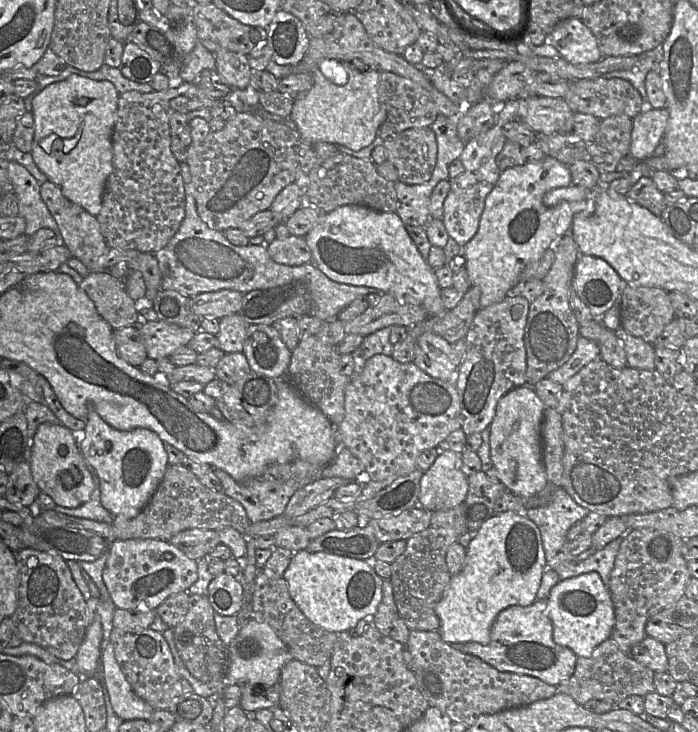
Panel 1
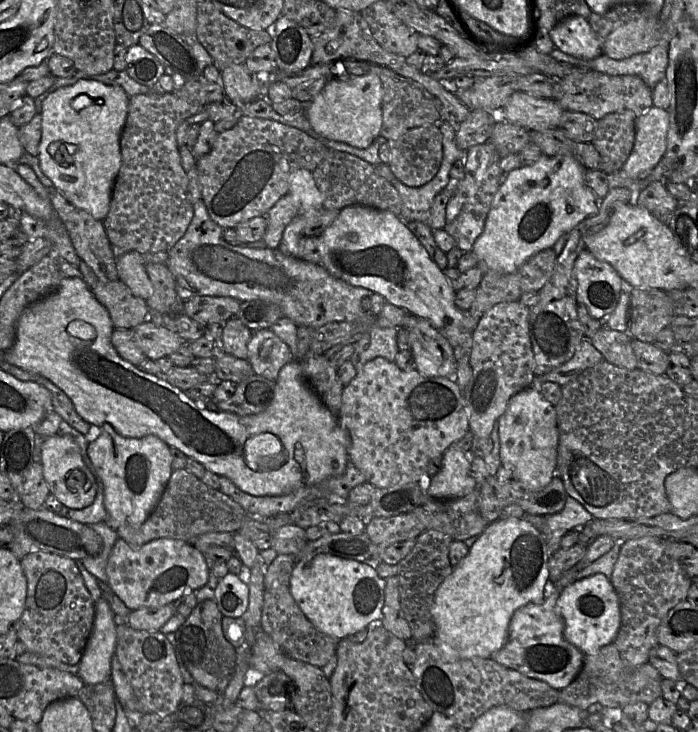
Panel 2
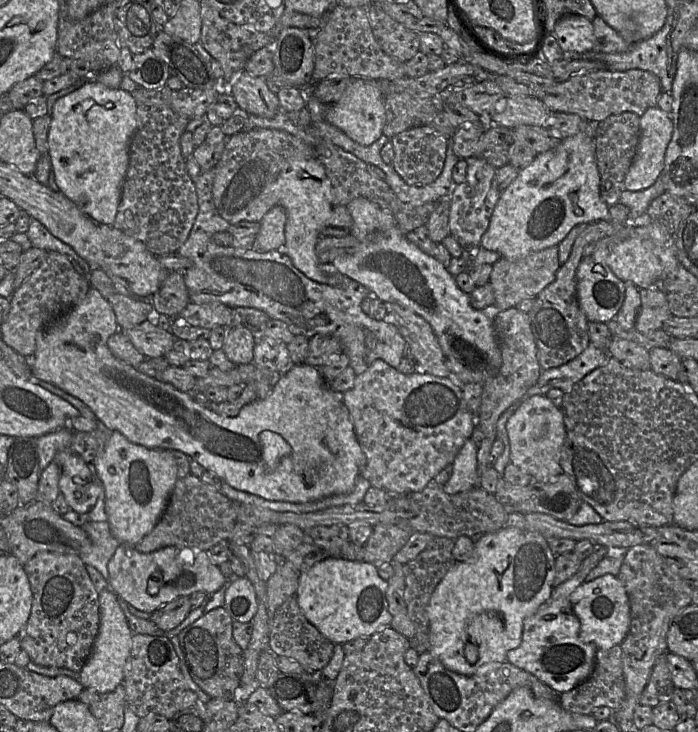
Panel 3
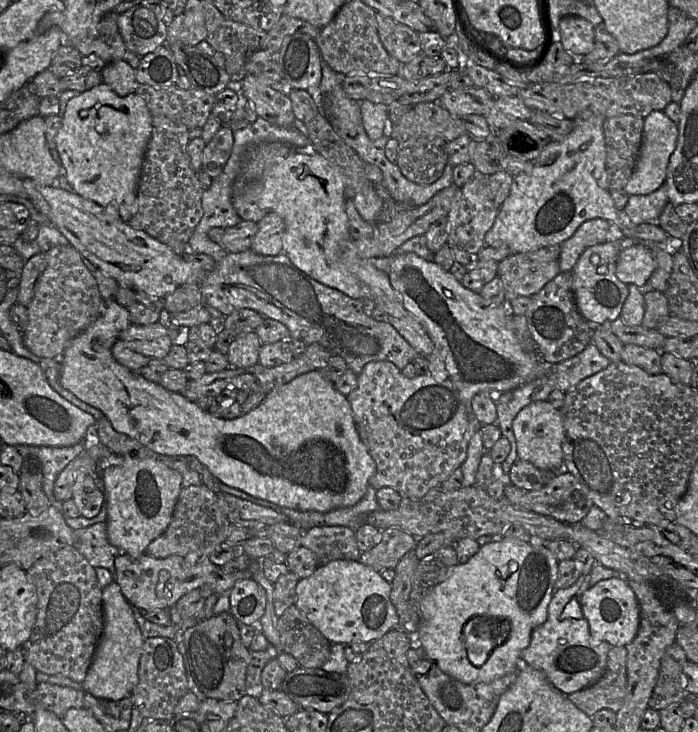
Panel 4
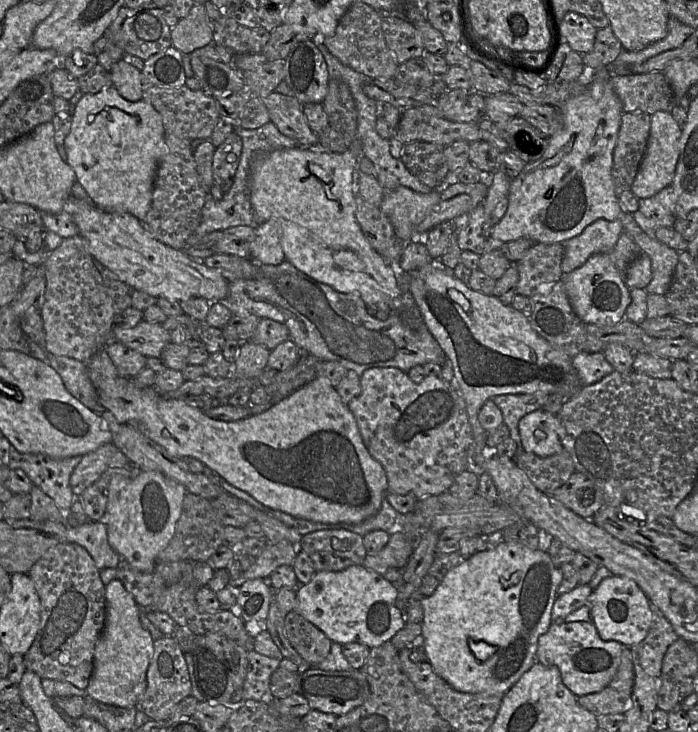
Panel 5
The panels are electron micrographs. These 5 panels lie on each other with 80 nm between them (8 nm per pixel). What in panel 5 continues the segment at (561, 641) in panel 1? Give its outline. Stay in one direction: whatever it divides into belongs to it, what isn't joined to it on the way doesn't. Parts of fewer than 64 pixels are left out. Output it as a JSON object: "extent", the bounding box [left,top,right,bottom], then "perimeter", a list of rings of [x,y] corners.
{"extent":[589,575,653,647],"perimeter":[[[613,575],[605,578],[589,597],[590,617],[601,639],[631,647],[647,636],[653,621],[651,603],[642,589],[631,579]]]}

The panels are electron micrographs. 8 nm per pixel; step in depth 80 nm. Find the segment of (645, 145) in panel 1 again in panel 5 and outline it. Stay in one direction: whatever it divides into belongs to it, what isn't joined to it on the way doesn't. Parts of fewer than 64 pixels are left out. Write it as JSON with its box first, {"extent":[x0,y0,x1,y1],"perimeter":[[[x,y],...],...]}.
{"extent":[630,111,682,198],"perimeter":[[[658,111],[651,115],[650,135],[646,151],[630,189],[637,198],[650,198],[671,185],[679,159],[678,143],[681,134],[682,128],[669,111]]]}

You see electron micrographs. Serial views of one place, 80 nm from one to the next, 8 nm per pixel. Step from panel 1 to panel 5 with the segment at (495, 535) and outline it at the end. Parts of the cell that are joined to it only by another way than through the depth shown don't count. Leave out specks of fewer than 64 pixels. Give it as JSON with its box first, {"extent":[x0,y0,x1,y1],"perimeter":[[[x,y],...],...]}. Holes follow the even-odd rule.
{"extent":[417,542,561,695],"perimeter":[[[500,542],[493,548],[488,548],[470,558],[462,561],[458,566],[451,569],[432,595],[421,600],[424,617],[422,633],[417,644],[421,644],[427,654],[428,661],[435,673],[445,680],[455,690],[465,693],[504,695],[536,662],[536,651],[539,637],[544,634],[551,623],[553,604],[558,596],[557,588],[561,582],[560,568],[554,565],[550,556],[543,549],[531,550],[514,542]],[[473,642],[482,643],[491,647],[490,655],[484,659],[484,651],[473,648]]]}

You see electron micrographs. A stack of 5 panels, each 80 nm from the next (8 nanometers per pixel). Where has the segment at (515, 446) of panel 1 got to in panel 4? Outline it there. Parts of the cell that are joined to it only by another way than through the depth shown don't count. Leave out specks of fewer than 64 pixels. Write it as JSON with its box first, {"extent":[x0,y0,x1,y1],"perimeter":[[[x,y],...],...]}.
{"extent":[512,401,564,471],"perimeter":[[[536,401],[520,410],[512,423],[516,440],[517,459],[532,463],[544,471],[563,470],[562,443],[564,428],[561,413],[549,401]]]}

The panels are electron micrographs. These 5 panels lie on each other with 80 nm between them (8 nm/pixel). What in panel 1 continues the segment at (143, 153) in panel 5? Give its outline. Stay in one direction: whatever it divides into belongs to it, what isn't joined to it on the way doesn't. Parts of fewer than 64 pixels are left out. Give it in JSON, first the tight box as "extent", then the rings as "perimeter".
{"extent":[31,75,120,217],"perimeter":[[[71,75],[46,86],[32,100],[35,133],[31,154],[36,165],[68,200],[95,217],[101,211],[105,184],[113,170],[112,132],[117,119],[119,97],[120,93],[109,81]]]}

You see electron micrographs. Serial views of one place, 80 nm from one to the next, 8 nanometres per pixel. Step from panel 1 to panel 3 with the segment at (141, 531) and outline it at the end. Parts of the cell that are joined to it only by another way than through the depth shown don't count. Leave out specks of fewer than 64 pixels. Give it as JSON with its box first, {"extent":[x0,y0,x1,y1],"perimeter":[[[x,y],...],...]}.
{"extent":[133,474,237,553],"perimeter":[[[189,474],[178,478],[159,521],[143,539],[133,546],[141,553],[175,546],[207,551],[214,545],[229,540],[237,524],[234,502],[213,487]]]}

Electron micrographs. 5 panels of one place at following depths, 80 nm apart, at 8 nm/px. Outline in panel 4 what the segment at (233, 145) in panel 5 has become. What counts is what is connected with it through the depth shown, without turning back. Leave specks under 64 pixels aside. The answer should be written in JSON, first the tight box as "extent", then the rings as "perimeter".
{"extent":[202,125,234,179],"perimeter":[[[223,125],[206,144],[202,153],[202,170],[213,179],[219,176],[230,158],[234,145],[234,132]]]}

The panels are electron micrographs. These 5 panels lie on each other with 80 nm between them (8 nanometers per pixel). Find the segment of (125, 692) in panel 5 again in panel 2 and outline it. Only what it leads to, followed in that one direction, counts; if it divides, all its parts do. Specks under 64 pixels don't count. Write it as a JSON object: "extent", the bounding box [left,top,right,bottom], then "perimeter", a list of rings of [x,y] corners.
{"extent":[78,597,116,684],"perimeter":[[[101,597],[95,602],[93,629],[78,664],[78,676],[84,684],[110,680],[116,648],[116,627],[114,613],[109,603]]]}

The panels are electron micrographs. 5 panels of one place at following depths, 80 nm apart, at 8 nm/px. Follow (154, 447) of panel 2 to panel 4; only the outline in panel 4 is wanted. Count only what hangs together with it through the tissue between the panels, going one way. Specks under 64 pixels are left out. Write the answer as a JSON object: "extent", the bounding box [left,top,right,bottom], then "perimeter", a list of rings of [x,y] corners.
{"extent":[101,456,183,559],"perimeter":[[[123,456],[121,464],[103,468],[101,477],[106,490],[107,539],[122,553],[137,559],[171,522],[183,488],[182,476],[158,459]]]}

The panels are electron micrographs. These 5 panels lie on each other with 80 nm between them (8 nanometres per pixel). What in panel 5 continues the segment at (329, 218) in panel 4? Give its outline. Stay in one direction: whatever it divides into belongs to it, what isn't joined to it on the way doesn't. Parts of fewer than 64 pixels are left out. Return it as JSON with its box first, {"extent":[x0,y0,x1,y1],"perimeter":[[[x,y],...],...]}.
{"extent":[249,147,401,310],"perimeter":[[[296,147],[257,156],[252,163],[249,199],[261,221],[276,220],[281,228],[284,255],[294,267],[338,292],[358,295],[367,305],[390,310],[387,303],[397,301],[401,309],[401,290],[397,283],[398,265],[390,265],[365,238],[355,217],[356,197],[353,174],[357,158],[349,151],[332,153],[324,148]]]}

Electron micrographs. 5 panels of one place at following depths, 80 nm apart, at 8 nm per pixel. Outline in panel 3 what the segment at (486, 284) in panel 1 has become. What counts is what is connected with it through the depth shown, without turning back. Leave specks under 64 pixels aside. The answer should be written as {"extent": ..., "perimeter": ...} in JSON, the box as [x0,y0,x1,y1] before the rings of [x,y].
{"extent":[479,122,610,260],"perimeter":[[[585,122],[583,131],[563,139],[553,149],[538,154],[530,165],[519,169],[517,177],[501,192],[479,247],[497,252],[505,259],[518,260],[545,248],[558,246],[577,225],[610,220],[609,206],[600,195],[601,177],[594,141],[597,123]]]}

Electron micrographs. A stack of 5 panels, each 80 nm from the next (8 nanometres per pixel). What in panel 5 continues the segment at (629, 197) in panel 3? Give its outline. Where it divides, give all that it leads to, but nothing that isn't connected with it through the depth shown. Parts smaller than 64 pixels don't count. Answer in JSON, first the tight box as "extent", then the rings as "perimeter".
{"extent":[632,185,677,236],"perimeter":[[[669,185],[654,196],[639,199],[639,207],[632,215],[637,225],[649,236],[658,228],[673,228],[677,219],[674,209],[674,189]]]}

